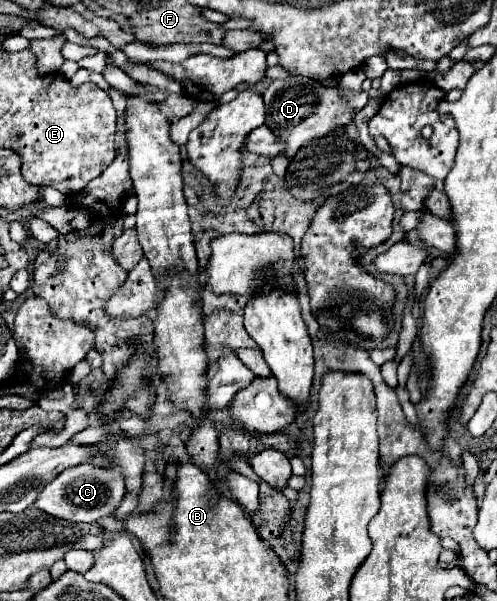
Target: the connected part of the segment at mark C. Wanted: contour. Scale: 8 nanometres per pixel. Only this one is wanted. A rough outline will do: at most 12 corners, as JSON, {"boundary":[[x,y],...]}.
{"boundary":[[89,463],[59,473],[35,507],[71,523],[111,515],[123,477]]}

